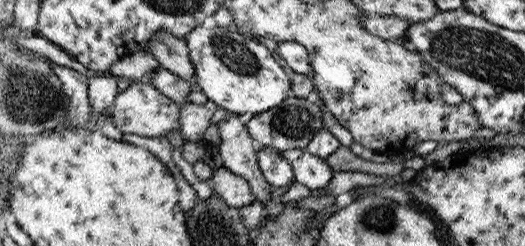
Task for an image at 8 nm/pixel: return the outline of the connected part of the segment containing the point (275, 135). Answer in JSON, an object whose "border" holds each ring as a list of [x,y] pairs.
{"border":[[[285,97],[276,107],[245,117],[244,121],[245,128],[256,145],[270,147],[277,151],[305,149],[311,137],[323,127],[318,103],[315,103],[312,98]]]}

